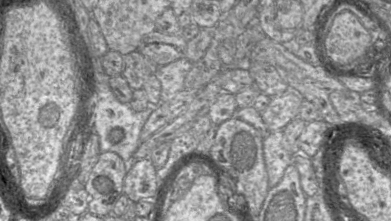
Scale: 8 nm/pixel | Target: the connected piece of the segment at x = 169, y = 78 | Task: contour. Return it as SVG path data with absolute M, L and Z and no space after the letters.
M186 57L169 64L158 66L154 75L161 84L160 99L168 103L181 90L184 89L185 77L192 68L193 63Z

